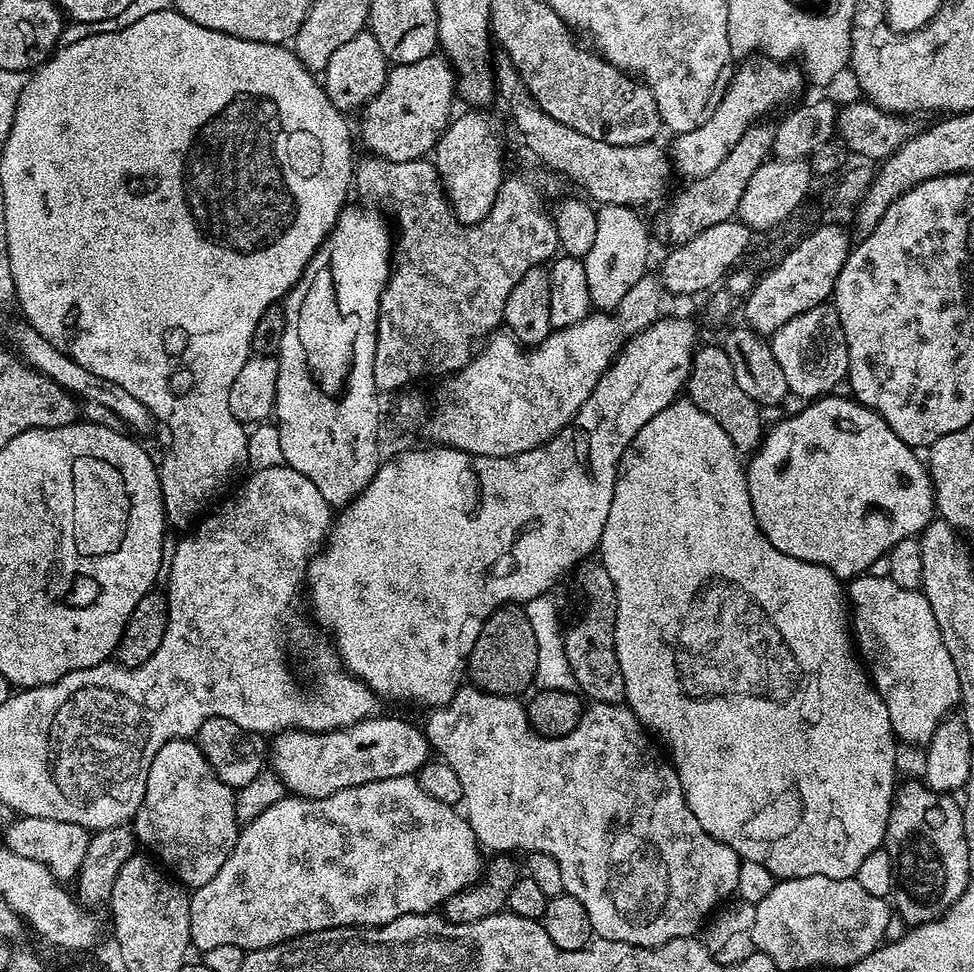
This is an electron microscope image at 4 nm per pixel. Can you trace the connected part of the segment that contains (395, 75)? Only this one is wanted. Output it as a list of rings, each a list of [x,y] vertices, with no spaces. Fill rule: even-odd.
[[[433,54],[418,58],[413,64],[395,65],[389,71],[384,89],[359,113],[359,143],[361,140],[371,155],[382,156],[390,162],[425,159],[453,119],[452,99],[455,101],[457,96],[456,72],[447,56]]]

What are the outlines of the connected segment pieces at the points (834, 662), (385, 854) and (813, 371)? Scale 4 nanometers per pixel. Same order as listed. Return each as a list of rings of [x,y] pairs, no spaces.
[[[678,398],[666,406],[666,410],[654,414],[654,418],[634,434],[630,446],[622,454],[614,477],[614,502],[610,502],[610,514],[606,514],[598,559],[606,566],[610,582],[614,582],[614,646],[618,666],[622,670],[627,707],[666,752],[668,747],[667,755],[682,782],[682,794],[690,806],[690,814],[698,818],[702,830],[730,846],[730,850],[739,854],[741,861],[749,860],[758,862],[758,866],[766,866],[777,881],[811,876],[853,879],[863,860],[884,843],[892,797],[898,787],[898,737],[890,726],[886,702],[882,702],[878,690],[872,685],[854,647],[845,585],[839,576],[824,566],[782,554],[782,550],[775,548],[766,534],[762,534],[754,518],[754,506],[748,493],[748,474],[741,453],[736,451],[734,442],[722,426],[705,410],[692,404],[690,399]]]
[[[416,776],[366,782],[362,786],[338,790],[338,794],[313,800],[288,794],[284,799],[274,802],[274,806],[262,810],[258,818],[241,827],[240,837],[236,840],[230,858],[222,862],[222,870],[218,870],[218,874],[214,874],[214,878],[210,878],[206,886],[197,888],[191,893],[189,902],[191,947],[200,954],[214,950],[214,946],[238,946],[245,950],[268,948],[271,944],[281,944],[307,932],[331,928],[377,928],[380,924],[394,922],[394,918],[402,918],[411,912],[428,914],[439,909],[452,895],[480,880],[482,875],[480,855],[482,855],[481,846],[476,841],[474,830],[470,830],[467,819],[453,805],[438,802],[438,798],[430,798],[430,794],[422,790]]]
[[[831,303],[819,304],[814,310],[806,310],[806,314],[798,314],[798,318],[790,318],[782,330],[772,335],[770,343],[778,366],[782,366],[782,374],[786,374],[789,393],[800,395],[808,402],[829,395],[839,389],[836,388],[839,384],[845,383],[848,374],[846,334],[842,334],[842,322]]]

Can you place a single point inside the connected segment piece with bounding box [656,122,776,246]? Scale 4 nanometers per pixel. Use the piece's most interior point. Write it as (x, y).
(714, 198)

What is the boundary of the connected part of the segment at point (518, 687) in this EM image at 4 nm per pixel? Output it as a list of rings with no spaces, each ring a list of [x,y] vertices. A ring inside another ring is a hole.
[[[506,604],[486,618],[474,642],[474,650],[468,655],[466,676],[481,692],[519,697],[520,692],[527,693],[533,687],[537,666],[538,642],[534,642],[534,626],[530,626],[521,605]]]

